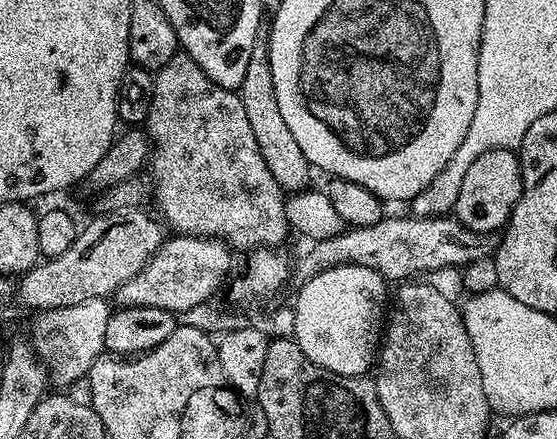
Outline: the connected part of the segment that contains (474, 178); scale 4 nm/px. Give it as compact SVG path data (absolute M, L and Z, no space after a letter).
M488 149L488 153L480 153L472 165L468 165L468 173L460 184L460 197L456 197L456 205L452 212L453 218L476 233L498 233L510 220L510 215L516 209L522 192L522 160L514 151L508 149Z

